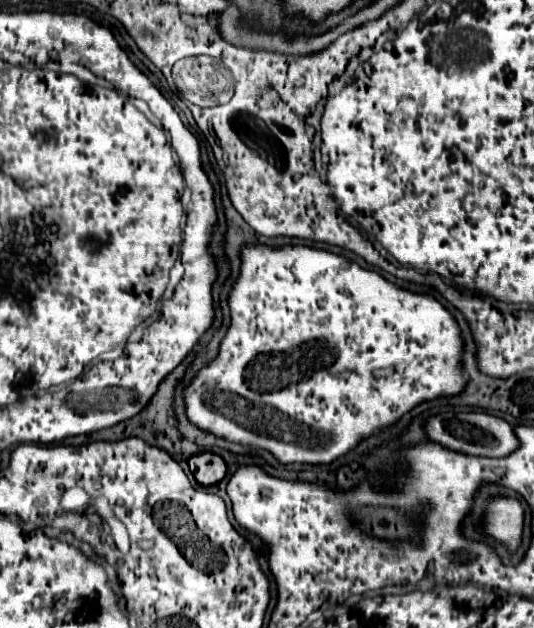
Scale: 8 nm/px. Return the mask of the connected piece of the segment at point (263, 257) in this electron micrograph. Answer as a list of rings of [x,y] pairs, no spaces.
[[[244,244],[240,248],[240,276],[232,284],[232,292],[228,296],[228,308],[230,308],[230,326],[226,330],[226,336],[220,342],[218,356],[210,364],[200,368],[196,372],[196,376],[190,380],[190,384],[184,388],[186,418],[196,428],[214,434],[216,438],[224,438],[234,444],[252,446],[256,450],[266,450],[284,466],[288,466],[288,464],[312,464],[312,466],[332,464],[334,460],[346,456],[350,450],[354,450],[360,442],[364,442],[372,434],[382,432],[384,428],[396,424],[406,412],[410,412],[418,404],[436,400],[436,398],[444,398],[444,396],[446,398],[458,396],[468,386],[468,374],[462,366],[462,352],[464,352],[462,330],[444,304],[440,304],[434,296],[404,290],[404,288],[388,282],[378,272],[366,270],[366,268],[358,266],[356,262],[352,262],[344,256],[332,254],[328,250],[310,248],[310,246]]]

